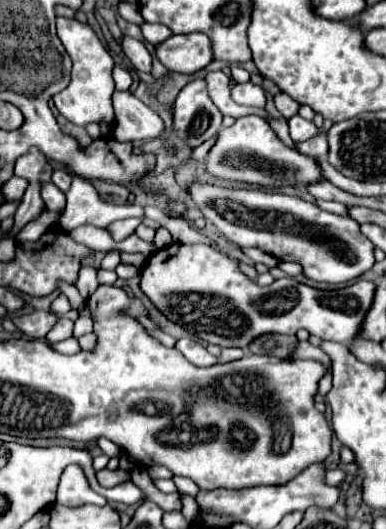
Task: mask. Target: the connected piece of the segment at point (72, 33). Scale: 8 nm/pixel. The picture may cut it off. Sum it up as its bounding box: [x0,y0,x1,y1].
[54,17,114,125]

